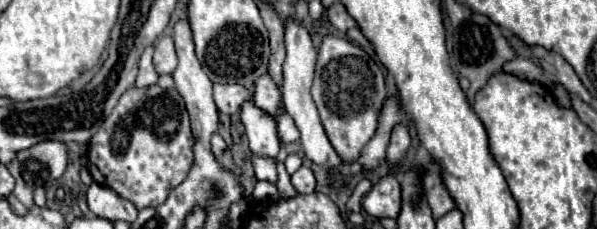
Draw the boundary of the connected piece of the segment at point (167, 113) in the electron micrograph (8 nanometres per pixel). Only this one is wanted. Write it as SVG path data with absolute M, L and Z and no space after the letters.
M157 84L149 88L129 88L119 98L111 116L103 122L103 128L99 128L99 132L89 140L87 168L97 184L115 190L121 198L133 202L137 210L145 206L159 206L167 200L169 192L185 180L193 160L191 144L193 134L189 128L189 116L183 98L175 90L163 90Z

